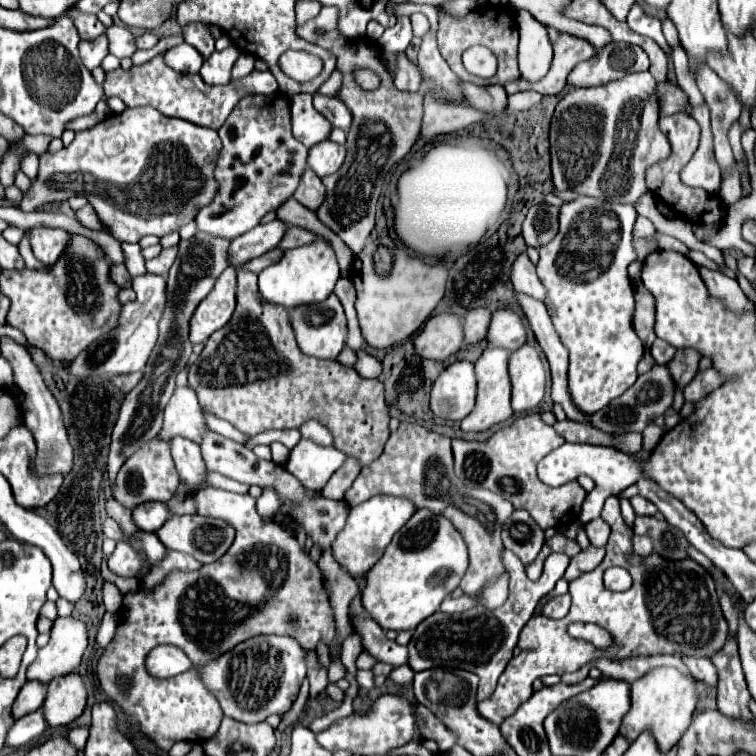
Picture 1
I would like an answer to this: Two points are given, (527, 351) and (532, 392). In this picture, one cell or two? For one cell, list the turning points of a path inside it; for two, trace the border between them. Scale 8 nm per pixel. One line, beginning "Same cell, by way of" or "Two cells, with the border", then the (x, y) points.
Same cell, by way of (527, 372)

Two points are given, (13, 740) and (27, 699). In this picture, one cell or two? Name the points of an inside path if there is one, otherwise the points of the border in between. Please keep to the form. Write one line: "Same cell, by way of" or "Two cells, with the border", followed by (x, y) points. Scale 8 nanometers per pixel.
Two cells, with the border (15, 721), (19, 720), (20, 718), (23, 718), (24, 716), (27, 716), (28, 714), (31, 714), (32, 712), (35, 712), (36, 710), (41, 709)

